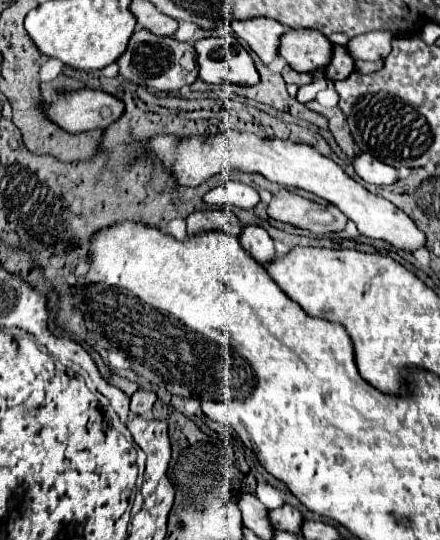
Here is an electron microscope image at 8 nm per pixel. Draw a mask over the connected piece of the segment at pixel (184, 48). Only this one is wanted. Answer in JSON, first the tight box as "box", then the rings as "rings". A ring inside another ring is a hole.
{"box":[116,29,198,91],"rings":[[[136,29],[126,51],[118,57],[116,63],[120,67],[120,75],[126,81],[132,81],[144,87],[154,87],[158,91],[178,91],[184,85],[192,85],[198,77],[198,67],[194,67],[192,71],[186,71],[182,67],[182,57],[192,51],[194,49],[188,43],[180,43],[172,37],[158,37],[146,29]]]}

